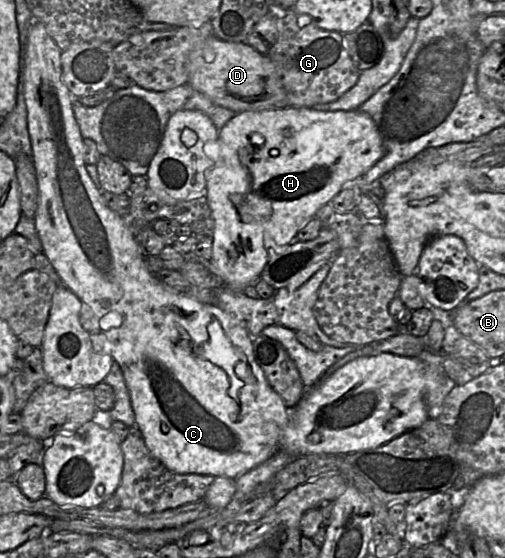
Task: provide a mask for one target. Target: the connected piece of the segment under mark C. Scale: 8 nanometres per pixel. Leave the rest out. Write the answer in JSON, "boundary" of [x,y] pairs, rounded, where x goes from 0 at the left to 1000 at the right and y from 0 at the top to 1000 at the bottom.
{"boundary":[[[65,38],[57,50],[48,104],[48,177],[55,203],[63,281],[77,335],[77,367],[67,392],[73,419],[85,439],[85,452],[111,482],[127,511],[141,518],[162,541],[178,548],[196,572],[198,590],[216,611],[216,634],[242,661],[257,704],[269,762],[299,812],[337,844],[350,849],[446,853],[467,858],[471,853],[533,824],[554,806],[554,789],[572,754],[574,733],[566,729],[558,713],[535,692],[519,659],[505,645],[501,604],[491,595],[485,581],[473,570],[442,557],[428,545],[410,545],[331,518],[291,482],[287,461],[279,455],[267,432],[267,414],[261,412],[244,389],[210,369],[202,355],[202,344],[190,335],[170,305],[164,244],[145,199],[145,177],[149,176],[123,145],[121,97],[123,90],[95,61],[87,43],[79,38]]]}

